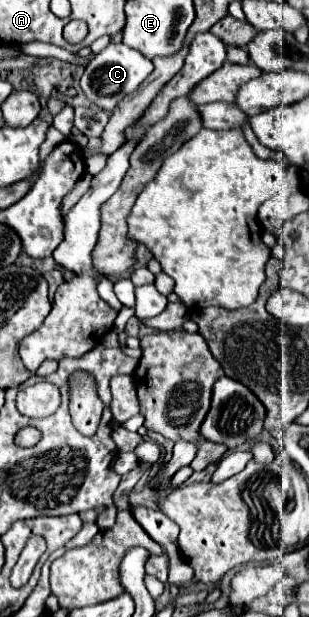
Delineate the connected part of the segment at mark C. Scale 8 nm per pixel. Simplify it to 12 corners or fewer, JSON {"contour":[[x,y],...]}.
{"contour":[[111,42],[85,66],[81,88],[111,112],[153,62]]}

